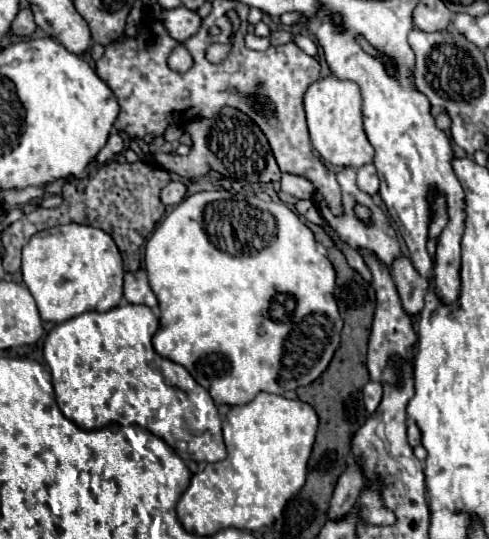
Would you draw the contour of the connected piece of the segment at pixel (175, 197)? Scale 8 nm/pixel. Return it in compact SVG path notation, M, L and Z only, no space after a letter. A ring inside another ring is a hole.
M171 181L171 183L161 191L161 201L163 201L165 205L177 205L177 203L181 203L181 201L185 199L185 195L187 195L185 183L181 183L181 181Z

